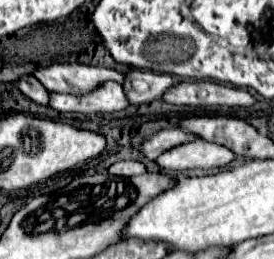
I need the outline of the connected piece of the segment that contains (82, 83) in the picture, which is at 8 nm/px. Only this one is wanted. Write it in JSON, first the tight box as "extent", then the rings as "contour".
{"extent":[33,63,123,95],"contour":[[[63,63],[51,65],[45,69],[37,69],[33,73],[49,91],[55,93],[69,93],[69,95],[87,95],[101,87],[101,83],[115,81],[123,83],[123,75],[115,69],[107,67],[93,67],[93,65],[79,65],[79,63]]]}

